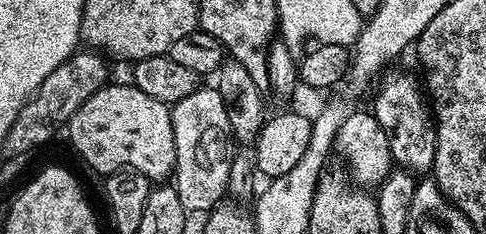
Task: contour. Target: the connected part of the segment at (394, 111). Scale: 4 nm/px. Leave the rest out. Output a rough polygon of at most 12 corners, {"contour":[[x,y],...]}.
{"contour":[[387,82],[372,115],[391,161],[411,174],[436,162],[438,130],[423,85]]}

